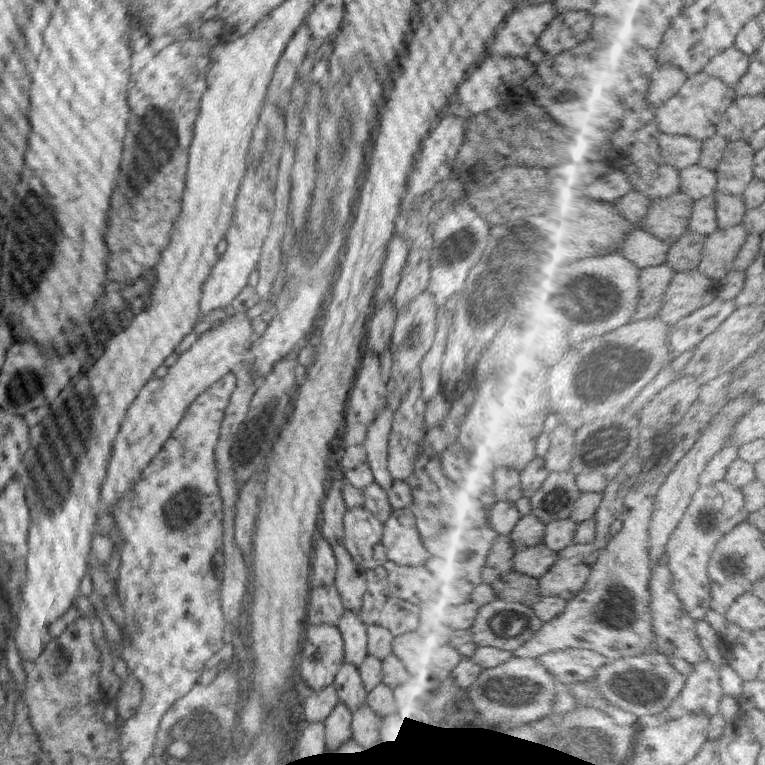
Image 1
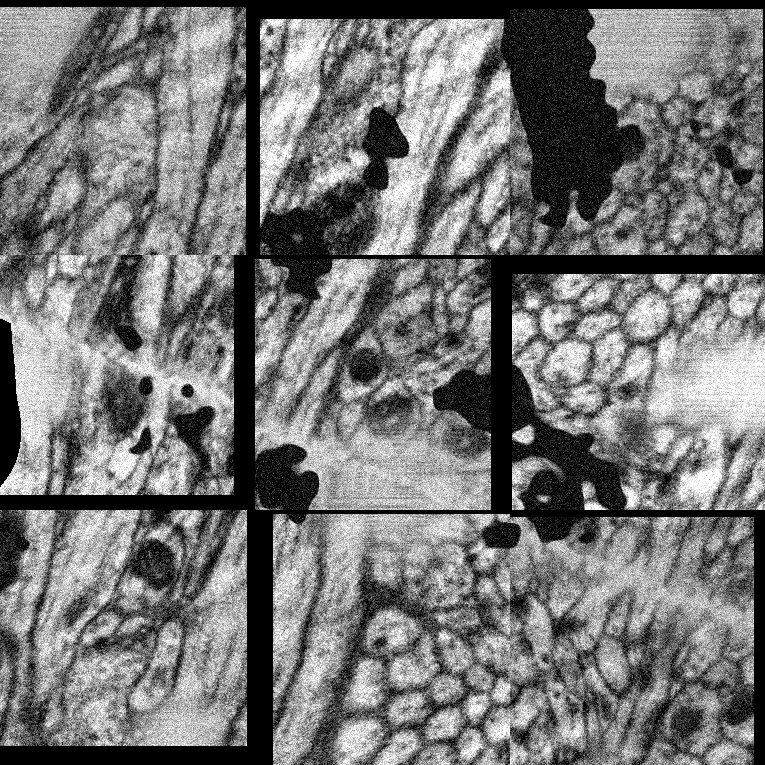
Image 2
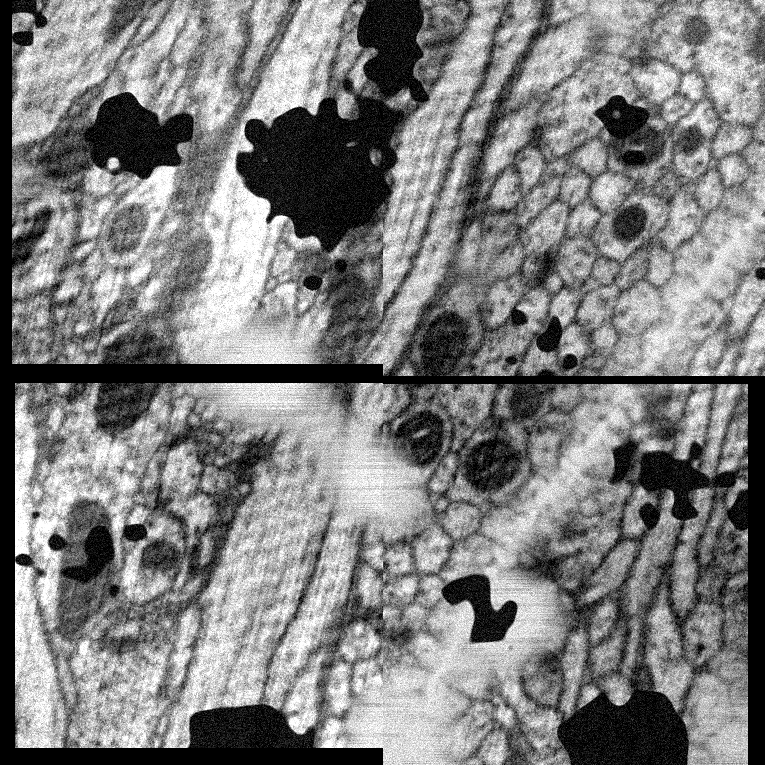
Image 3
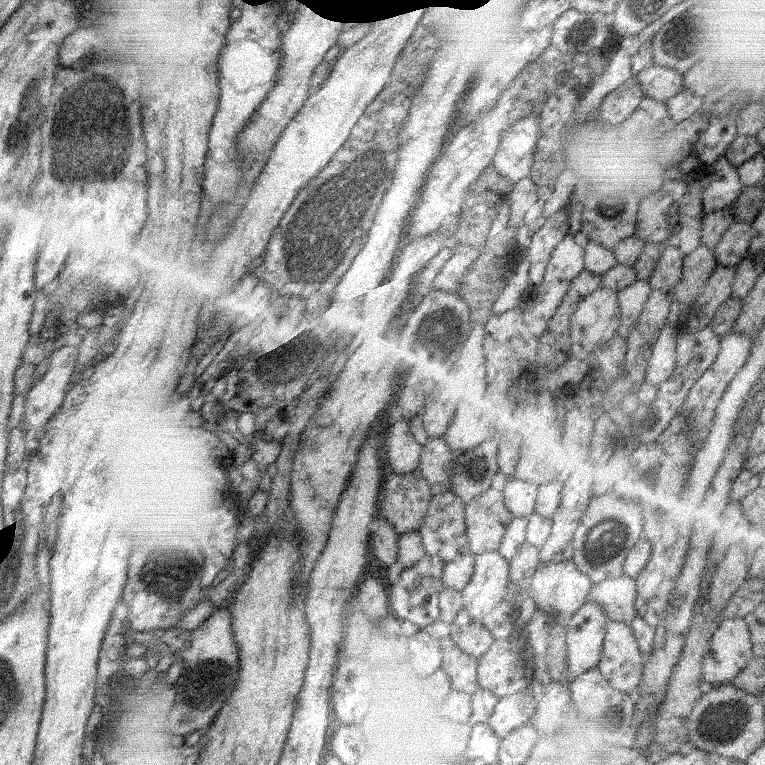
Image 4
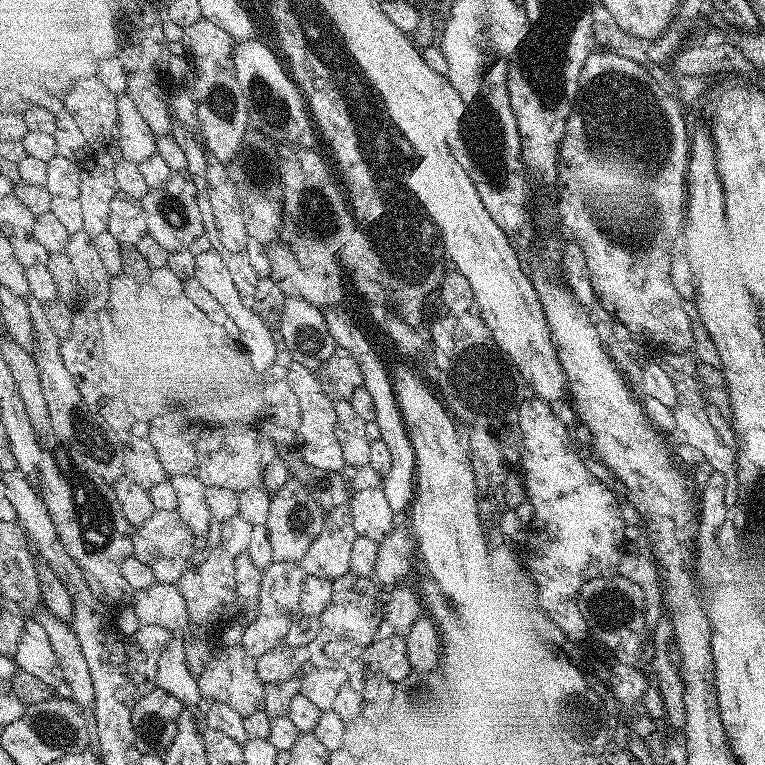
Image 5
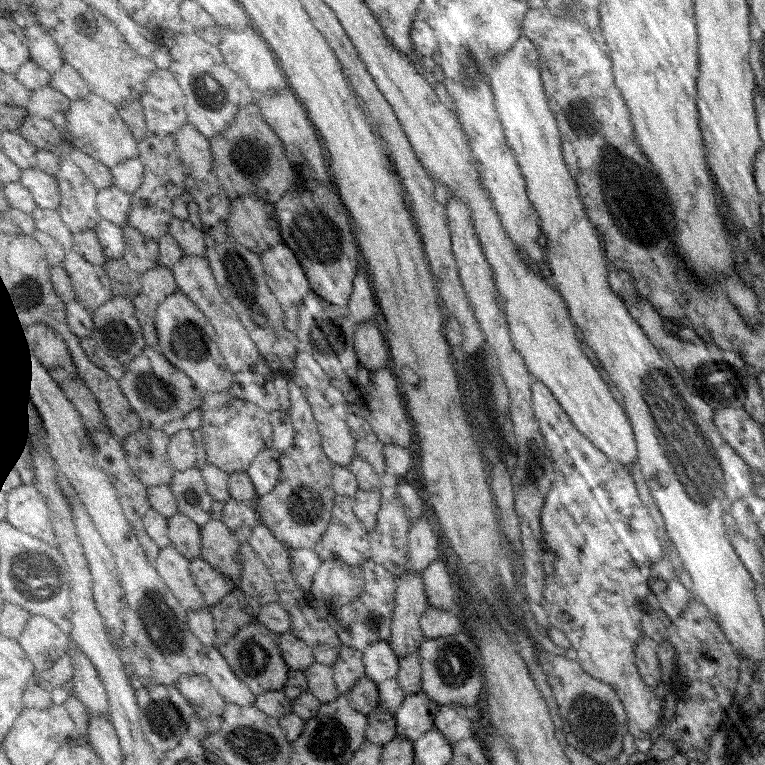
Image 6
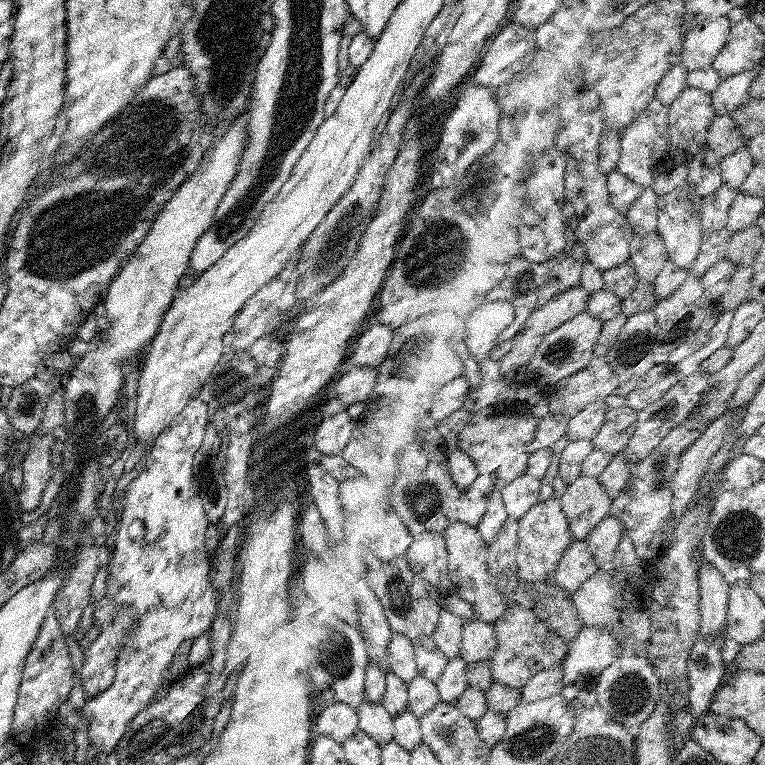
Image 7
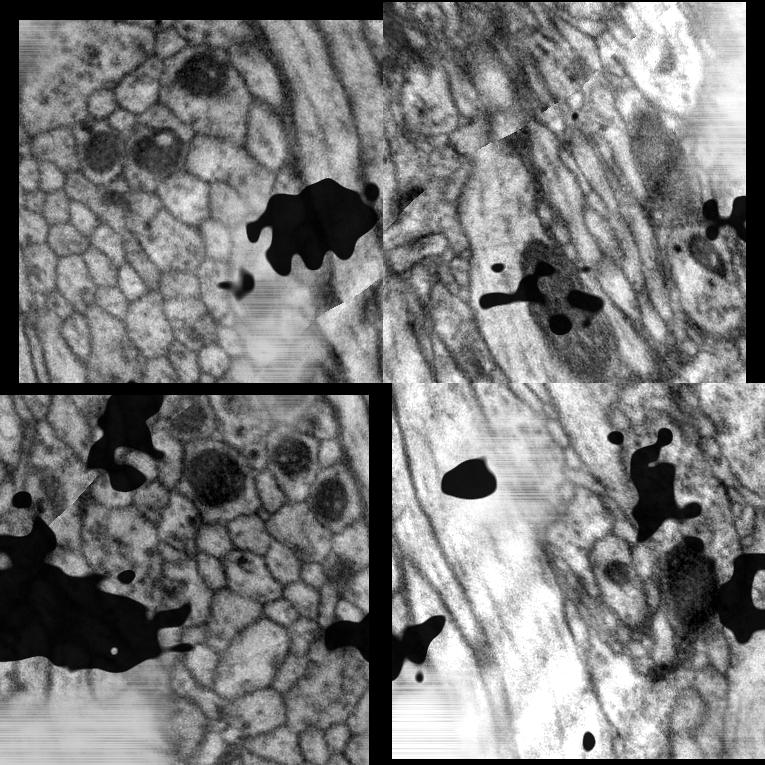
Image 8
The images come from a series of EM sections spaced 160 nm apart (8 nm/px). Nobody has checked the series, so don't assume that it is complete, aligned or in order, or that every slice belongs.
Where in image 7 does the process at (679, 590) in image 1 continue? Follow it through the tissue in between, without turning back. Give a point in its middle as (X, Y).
(744, 471)

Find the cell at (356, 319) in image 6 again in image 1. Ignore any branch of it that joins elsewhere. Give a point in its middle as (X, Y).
(395, 261)

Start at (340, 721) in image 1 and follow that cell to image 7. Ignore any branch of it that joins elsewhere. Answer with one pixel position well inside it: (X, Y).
(362, 753)

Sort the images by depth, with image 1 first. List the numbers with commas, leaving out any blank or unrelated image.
1, 6, 7, 5, 4, 2, 3, 8

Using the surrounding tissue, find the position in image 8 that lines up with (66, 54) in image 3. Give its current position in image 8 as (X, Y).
(676, 84)

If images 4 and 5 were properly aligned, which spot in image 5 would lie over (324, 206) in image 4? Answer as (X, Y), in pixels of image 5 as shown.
(395, 210)

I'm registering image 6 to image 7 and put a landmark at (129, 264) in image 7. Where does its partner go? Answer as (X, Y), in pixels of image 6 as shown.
(591, 233)

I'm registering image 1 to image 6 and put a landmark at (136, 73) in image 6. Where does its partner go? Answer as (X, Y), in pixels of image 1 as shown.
(649, 52)

